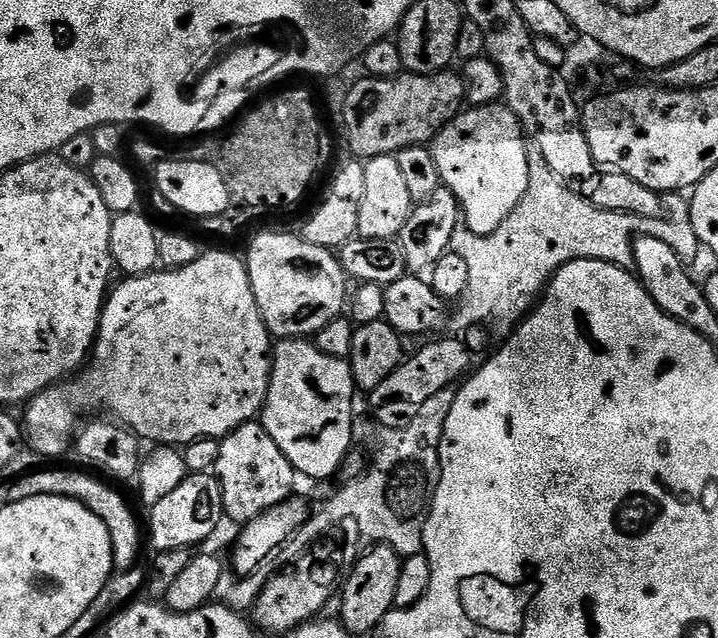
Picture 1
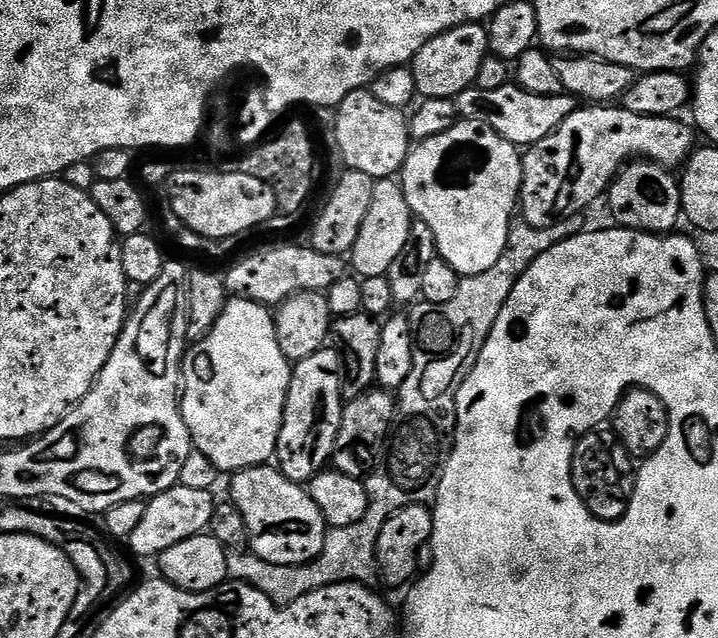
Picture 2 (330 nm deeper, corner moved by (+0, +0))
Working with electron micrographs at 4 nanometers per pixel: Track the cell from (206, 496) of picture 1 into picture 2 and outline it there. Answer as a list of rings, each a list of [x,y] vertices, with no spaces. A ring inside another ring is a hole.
[[[180,483],[162,494],[151,497],[145,503],[144,513],[134,529],[134,534],[126,538],[130,552],[132,547],[131,555],[158,558],[163,552],[170,550],[170,546],[178,546],[178,542],[186,542],[186,538],[207,533],[208,523],[218,503],[217,497],[214,497],[212,492],[193,490],[191,486],[182,486]]]

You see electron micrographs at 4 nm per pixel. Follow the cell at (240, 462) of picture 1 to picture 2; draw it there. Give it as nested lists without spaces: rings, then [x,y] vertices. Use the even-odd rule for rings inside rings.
[[[275,466],[243,468],[231,480],[230,500],[242,510],[242,518],[246,518],[248,548],[253,555],[278,567],[294,567],[311,564],[322,554],[329,527],[305,485],[295,484]]]

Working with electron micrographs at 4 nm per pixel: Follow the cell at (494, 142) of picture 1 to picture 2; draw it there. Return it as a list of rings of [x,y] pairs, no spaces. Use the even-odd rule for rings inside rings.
[[[461,118],[454,126],[450,126],[450,130],[446,130],[446,134],[419,141],[409,151],[398,179],[413,217],[426,222],[426,226],[430,226],[430,231],[434,233],[439,259],[454,266],[454,270],[463,278],[490,270],[490,266],[502,258],[506,250],[508,227],[514,219],[512,211],[518,208],[523,173],[522,152],[517,145],[506,142],[502,134],[498,134],[481,119]]]

